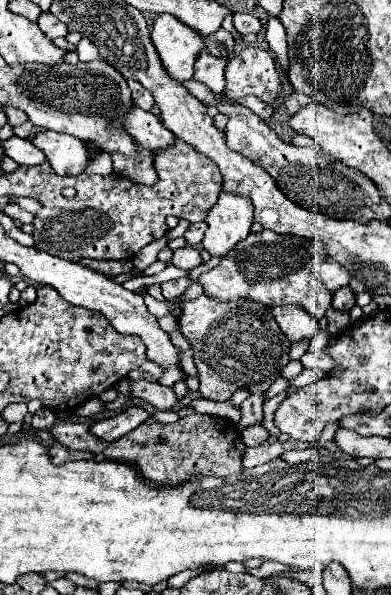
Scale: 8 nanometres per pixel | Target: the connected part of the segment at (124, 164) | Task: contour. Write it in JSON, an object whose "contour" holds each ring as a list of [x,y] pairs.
{"contour":[[[141,147],[141,155],[145,155],[145,159],[141,159],[141,163],[133,163],[133,159],[125,159],[125,155],[111,153],[113,167],[115,167],[115,173],[119,173],[135,183],[143,183],[143,185],[151,187],[159,181],[157,171],[153,167],[153,157],[143,147]]]}

